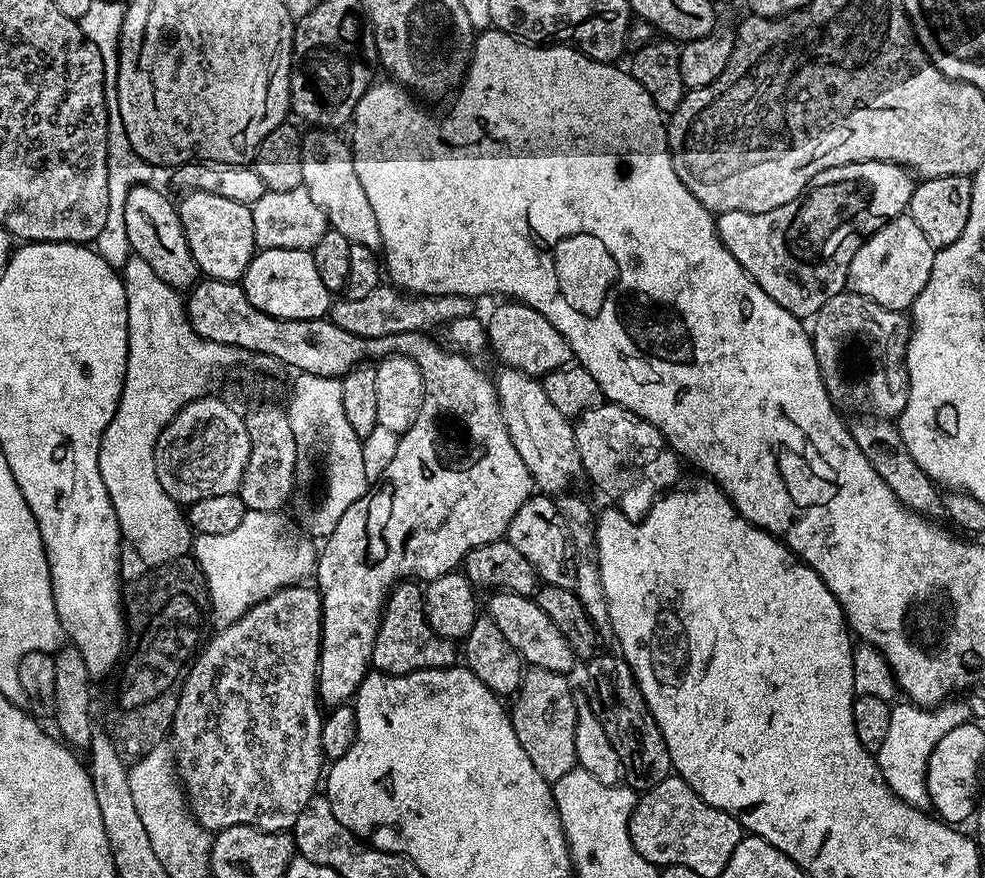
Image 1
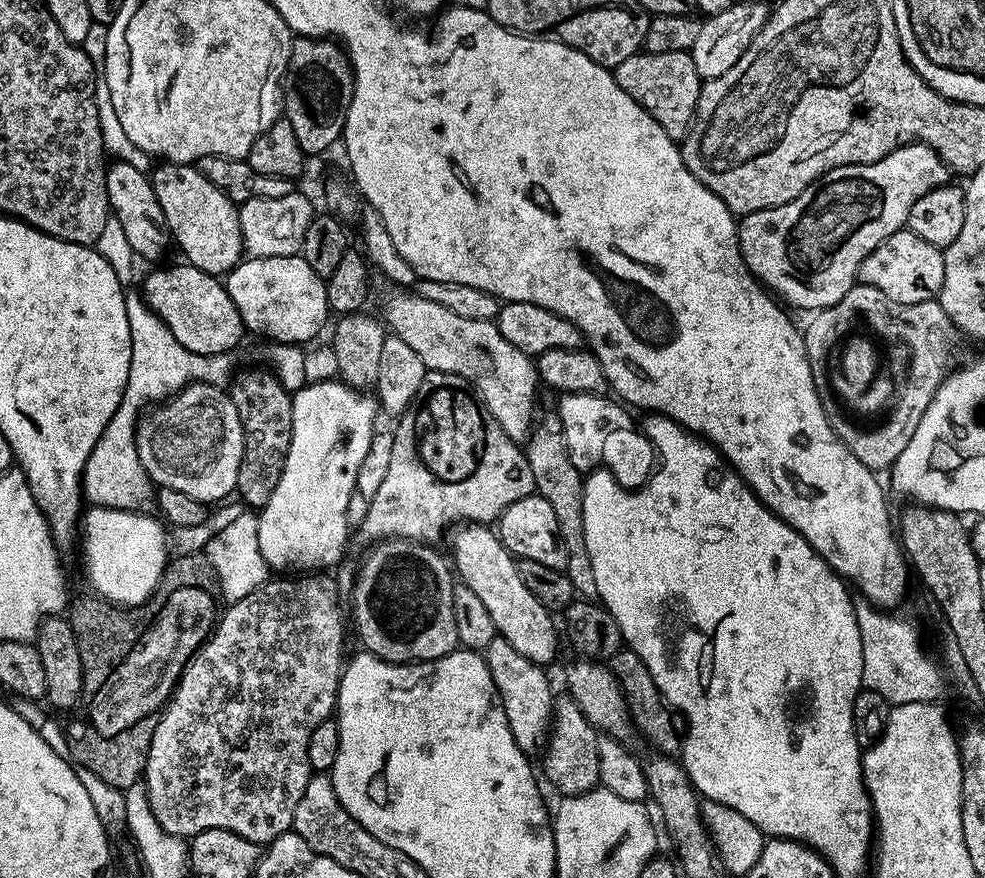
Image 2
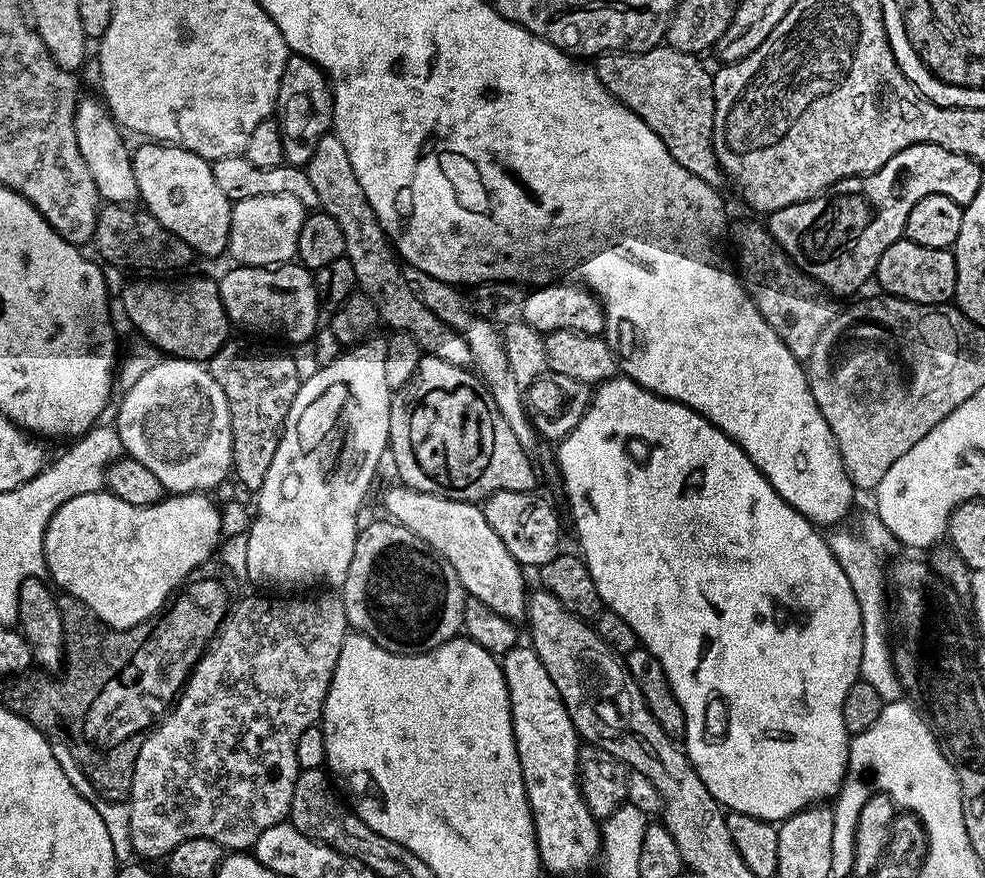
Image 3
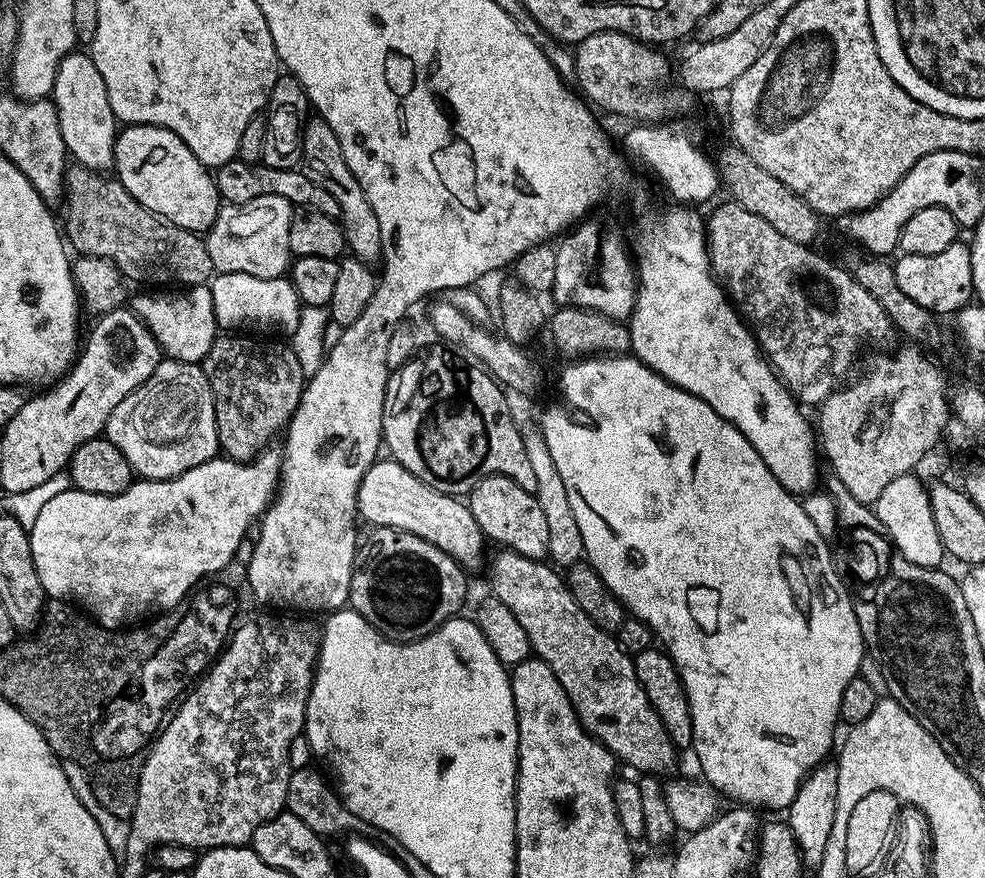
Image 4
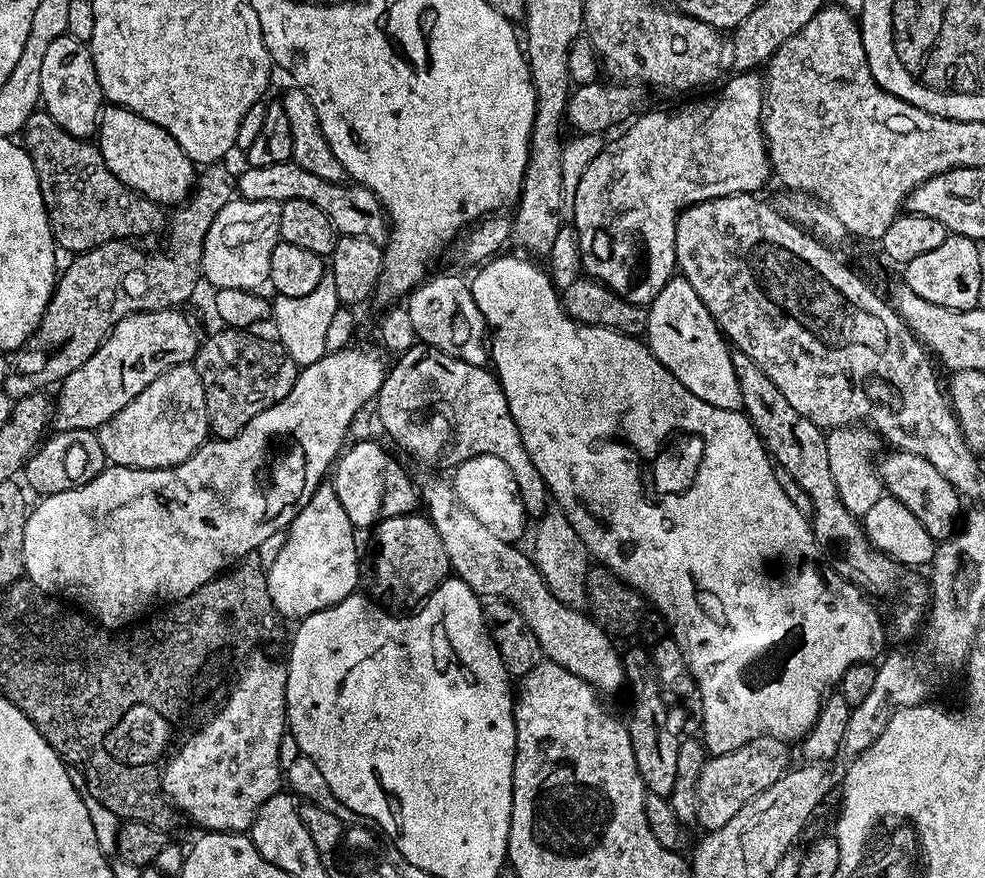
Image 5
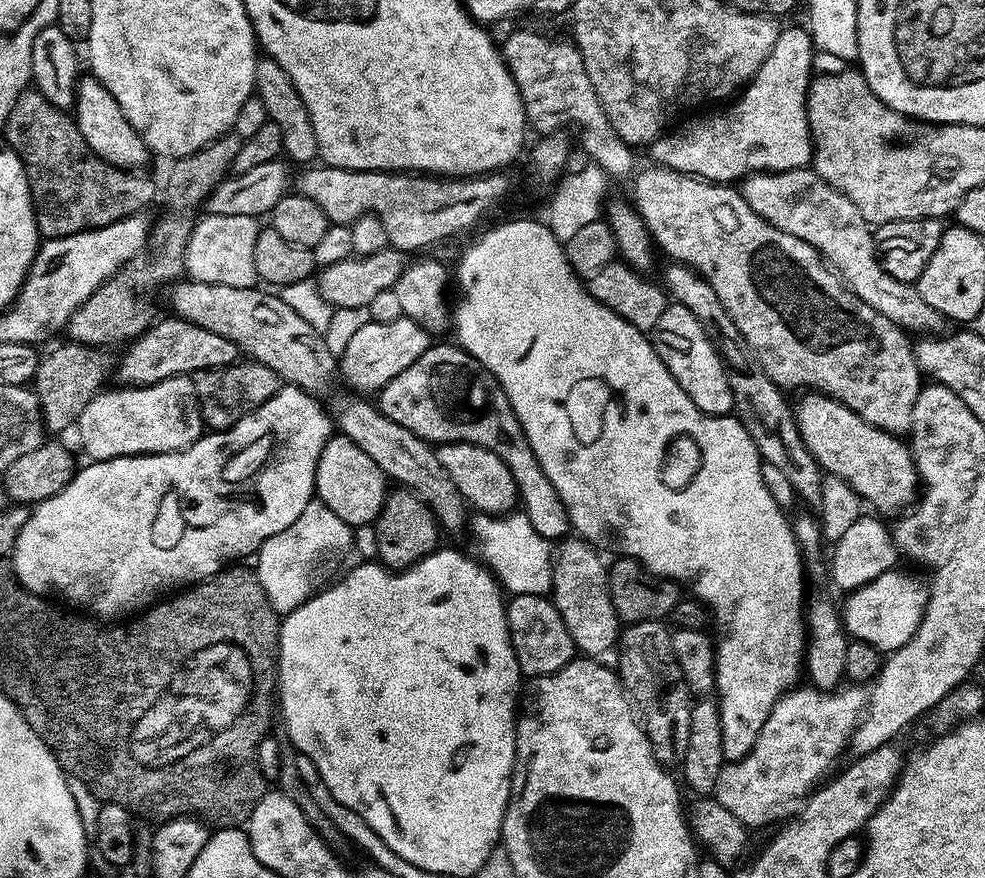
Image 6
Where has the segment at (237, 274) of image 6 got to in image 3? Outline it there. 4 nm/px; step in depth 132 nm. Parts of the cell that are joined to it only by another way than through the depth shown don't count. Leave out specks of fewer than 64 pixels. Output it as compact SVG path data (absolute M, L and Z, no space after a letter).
M266 194L258 198L242 198L232 206L230 218L230 238L228 239L229 257L233 256L237 265L245 268L274 268L297 259L296 247L298 234L302 230L306 210L298 198L290 198L290 194Z

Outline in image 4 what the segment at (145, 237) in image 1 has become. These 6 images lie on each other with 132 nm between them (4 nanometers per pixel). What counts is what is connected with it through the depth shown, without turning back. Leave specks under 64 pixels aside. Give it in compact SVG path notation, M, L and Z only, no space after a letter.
M73 50L58 66L58 74L54 78L52 105L58 110L58 124L62 126L62 140L66 142L69 157L79 167L90 168L95 172L107 173L115 165L114 146L118 121L114 110L110 106L110 94L106 94L106 82L102 82L102 74L98 74L98 66L94 66L91 55L84 50Z

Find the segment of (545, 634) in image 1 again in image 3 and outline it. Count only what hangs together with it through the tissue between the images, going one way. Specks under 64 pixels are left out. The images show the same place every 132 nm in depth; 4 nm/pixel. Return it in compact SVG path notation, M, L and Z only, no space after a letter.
M395 486L384 496L384 508L395 523L406 526L422 542L426 542L442 558L454 566L454 574L462 582L468 596L486 602L490 610L502 614L502 618L520 622L528 615L529 589L524 589L525 569L513 558L510 550L502 546L502 538L490 530L483 507L467 500L447 500L445 496L435 496L429 492L419 492L413 488Z

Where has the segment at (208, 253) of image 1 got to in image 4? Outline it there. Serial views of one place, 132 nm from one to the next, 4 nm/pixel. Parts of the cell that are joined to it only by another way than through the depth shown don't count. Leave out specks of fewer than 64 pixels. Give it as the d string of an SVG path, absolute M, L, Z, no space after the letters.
M130 124L121 127L114 146L114 175L142 206L154 214L197 234L207 233L220 212L222 201L213 173L194 158L194 150L165 128L153 124Z

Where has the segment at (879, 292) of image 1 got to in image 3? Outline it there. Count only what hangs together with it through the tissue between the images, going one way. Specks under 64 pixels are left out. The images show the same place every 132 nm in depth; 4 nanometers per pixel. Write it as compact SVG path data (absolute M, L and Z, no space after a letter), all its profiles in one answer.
M901 238L894 242L878 258L878 266L874 277L885 293L897 296L899 300L908 300L912 304L947 305L956 295L956 253L947 248L931 248L918 246L918 242L910 242Z

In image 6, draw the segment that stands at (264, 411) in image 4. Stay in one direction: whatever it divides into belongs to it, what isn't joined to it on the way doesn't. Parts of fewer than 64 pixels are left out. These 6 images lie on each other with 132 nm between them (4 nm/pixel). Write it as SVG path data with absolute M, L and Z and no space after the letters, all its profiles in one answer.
M241 358L234 364L197 372L191 377L191 382L196 391L196 400L200 404L201 421L209 429L227 432L239 420L246 418L246 414L258 410L258 406L274 398L274 394L282 386L282 377L262 362Z

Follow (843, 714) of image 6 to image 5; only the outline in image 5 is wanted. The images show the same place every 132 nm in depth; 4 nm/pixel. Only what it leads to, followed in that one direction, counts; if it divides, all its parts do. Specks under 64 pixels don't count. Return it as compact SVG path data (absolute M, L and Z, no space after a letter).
M759 736L738 750L705 759L696 785L696 824L704 830L721 828L766 786L774 786L790 767L789 745L773 736Z

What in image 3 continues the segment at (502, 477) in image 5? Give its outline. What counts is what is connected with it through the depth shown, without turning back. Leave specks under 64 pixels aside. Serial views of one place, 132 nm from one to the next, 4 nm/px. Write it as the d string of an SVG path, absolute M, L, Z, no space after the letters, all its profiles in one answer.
M502 490L487 497L483 501L482 507L486 522L490 522L490 530L502 538L502 546L510 550L510 554L521 566L527 566L532 570L540 569L543 564L550 562L550 558L561 555L560 548L560 516L556 513L556 508L544 496L539 496L539 491L519 492L518 490Z

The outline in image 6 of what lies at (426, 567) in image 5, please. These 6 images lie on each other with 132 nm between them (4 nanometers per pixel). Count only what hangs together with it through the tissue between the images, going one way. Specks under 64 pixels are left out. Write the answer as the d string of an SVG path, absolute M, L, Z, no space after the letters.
M396 486L389 491L379 516L374 521L376 528L376 552L379 563L385 568L403 570L418 563L430 553L437 551L441 543L442 529L436 515L428 509L423 500L403 486Z

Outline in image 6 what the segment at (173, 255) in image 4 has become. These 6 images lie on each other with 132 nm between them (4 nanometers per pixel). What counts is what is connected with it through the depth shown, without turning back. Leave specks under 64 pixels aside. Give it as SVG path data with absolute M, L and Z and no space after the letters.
M25 90L14 102L10 118L2 125L3 139L18 154L28 179L28 192L32 195L32 212L36 216L36 231L41 237L53 240L59 236L69 236L75 232L85 232L91 228L110 226L122 218L143 212L152 199L157 199L158 184L145 173L130 168L119 168L106 162L82 138L75 119L65 109L54 106L41 92Z

